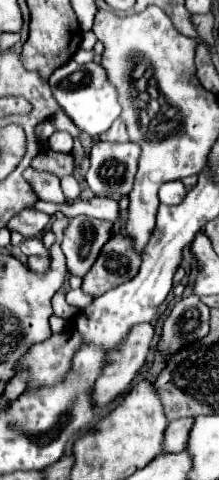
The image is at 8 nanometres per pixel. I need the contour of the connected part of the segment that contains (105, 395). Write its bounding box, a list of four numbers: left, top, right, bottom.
[92,323,154,407]

